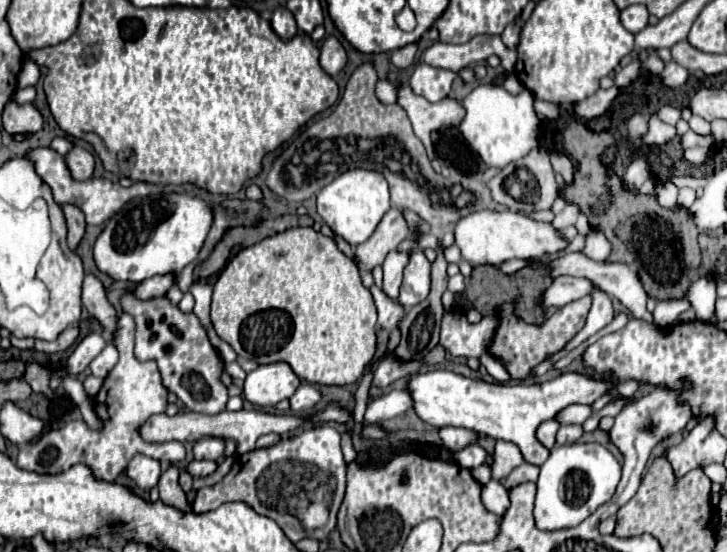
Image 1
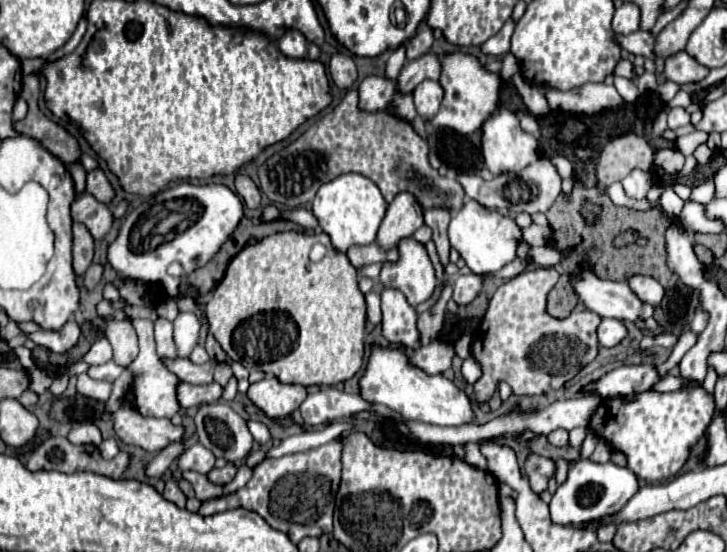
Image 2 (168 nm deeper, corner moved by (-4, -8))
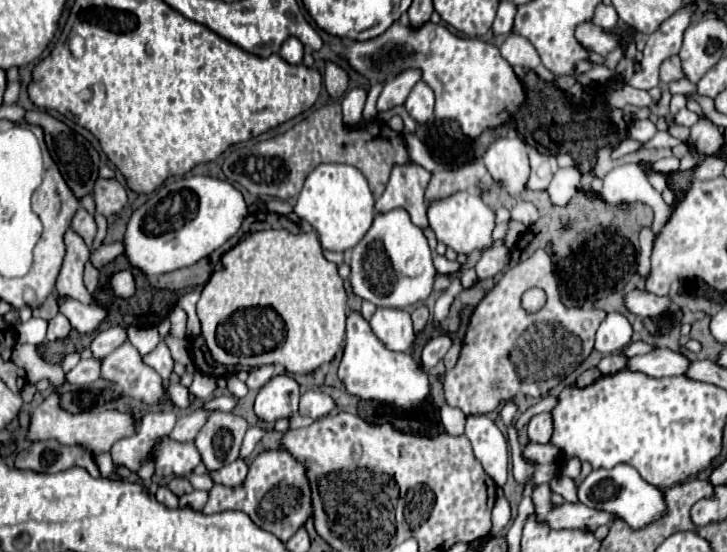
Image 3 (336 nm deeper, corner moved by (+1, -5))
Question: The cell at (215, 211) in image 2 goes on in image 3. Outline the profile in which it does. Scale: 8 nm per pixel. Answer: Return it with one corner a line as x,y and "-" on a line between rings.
205,175
183,177
163,185
131,215
125,233
125,253
131,265
147,275
169,273
211,255
239,231
245,217
243,195
231,183

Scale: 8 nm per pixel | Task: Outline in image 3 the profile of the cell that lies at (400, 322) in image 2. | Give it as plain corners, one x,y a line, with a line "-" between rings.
377,309
371,317
371,329
391,351
409,351
415,339
411,315
403,309

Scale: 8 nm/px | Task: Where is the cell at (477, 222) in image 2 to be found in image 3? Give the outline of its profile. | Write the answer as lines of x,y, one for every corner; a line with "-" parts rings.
457,191
445,199
437,199
427,205
427,217
429,217
429,227
433,229
437,241
443,241
447,247
455,249
457,253
469,255
475,249
487,249
493,243
491,231
495,227
495,213
481,201
477,193

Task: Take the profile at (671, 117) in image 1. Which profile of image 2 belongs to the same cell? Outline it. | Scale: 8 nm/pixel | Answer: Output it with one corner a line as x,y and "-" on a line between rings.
672,108
668,114
668,128
676,130
680,126
686,126
690,122
690,114
684,108

